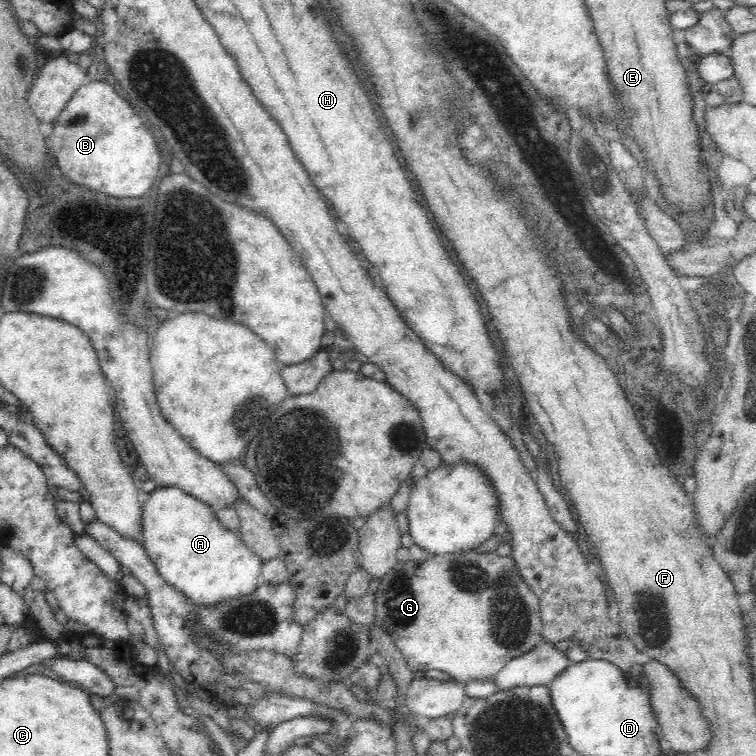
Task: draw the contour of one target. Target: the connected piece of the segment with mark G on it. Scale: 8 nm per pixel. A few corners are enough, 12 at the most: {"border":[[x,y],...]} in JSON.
{"border":[[513,553],[396,560],[374,620],[414,672],[494,680],[542,640]]}

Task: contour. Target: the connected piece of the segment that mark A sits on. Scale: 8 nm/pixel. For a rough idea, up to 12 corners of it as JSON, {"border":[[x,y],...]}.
{"border":[[176,487],[142,499],[143,548],[190,605],[255,593],[263,560]]}

